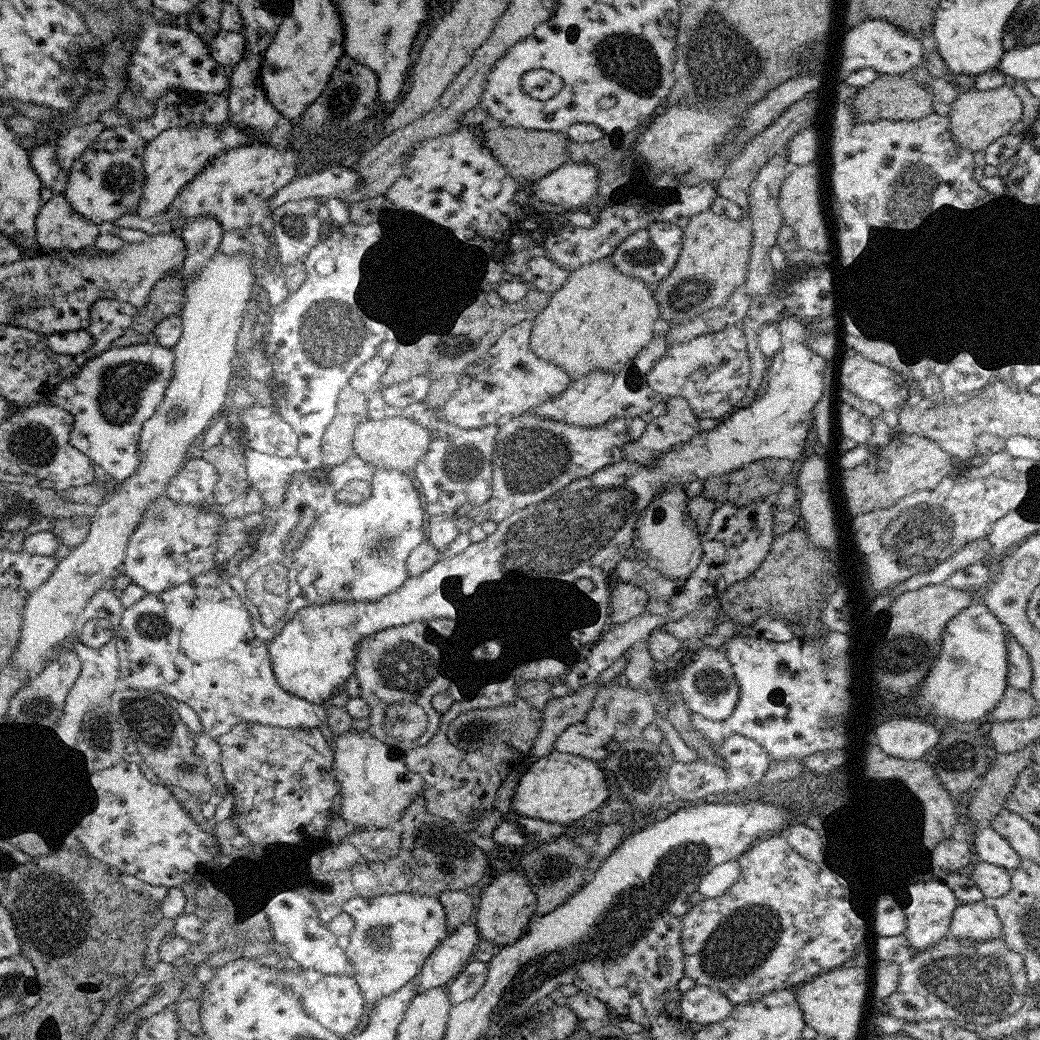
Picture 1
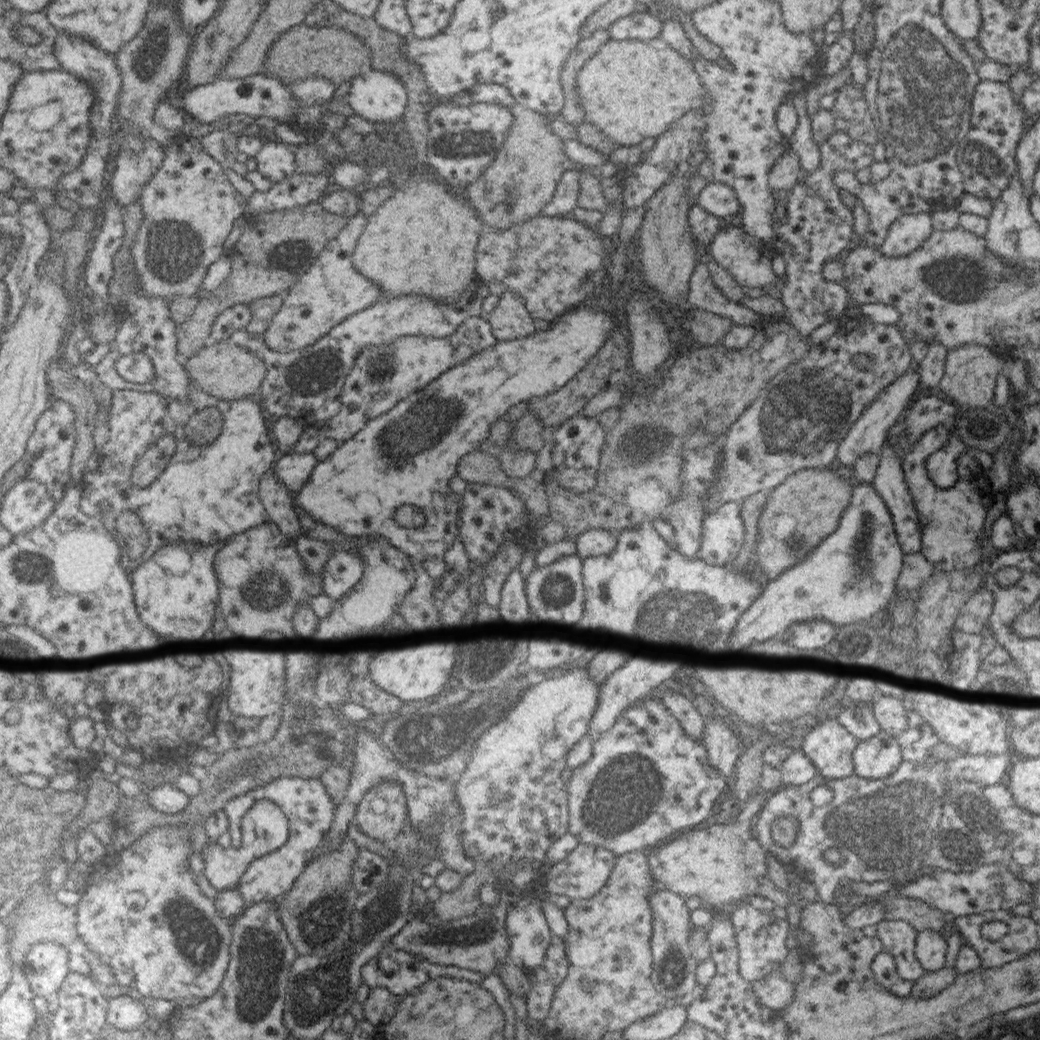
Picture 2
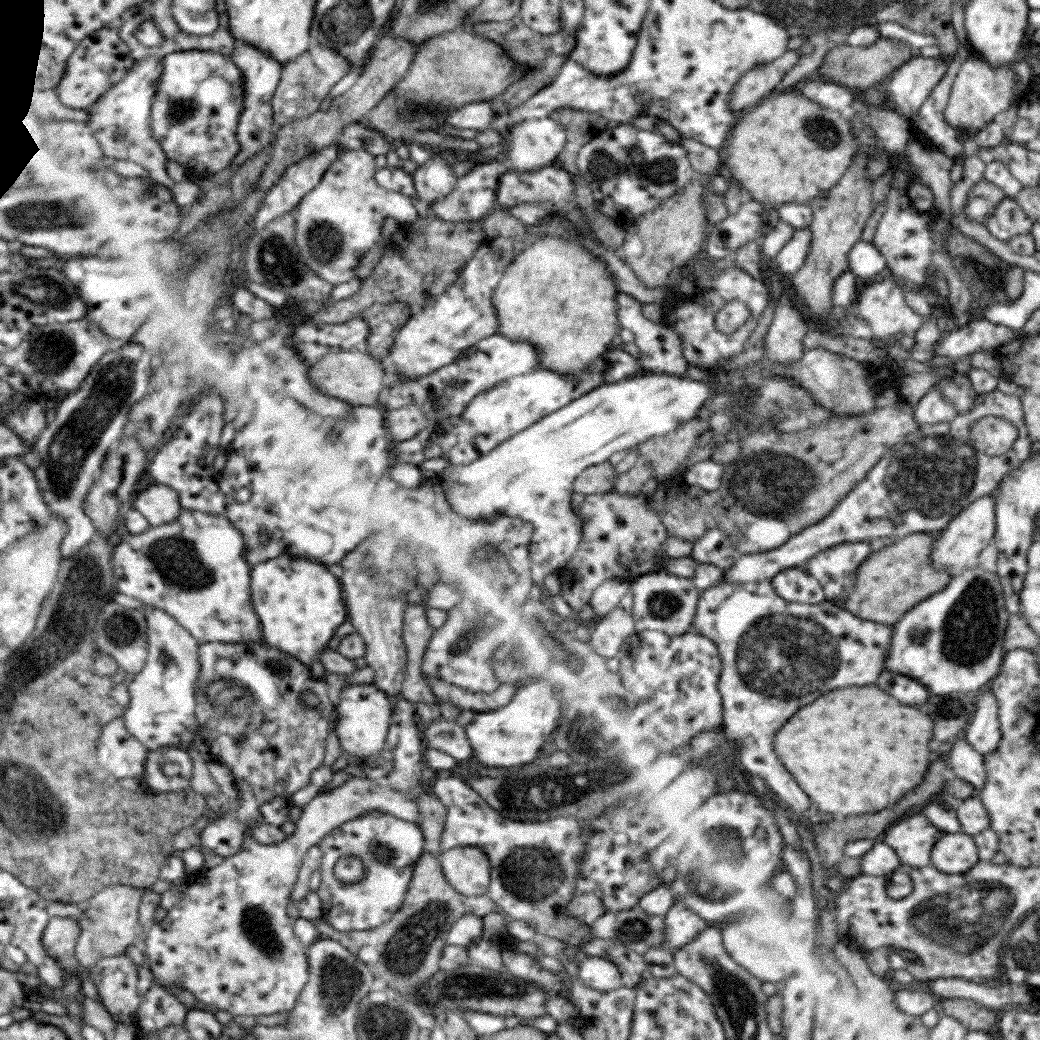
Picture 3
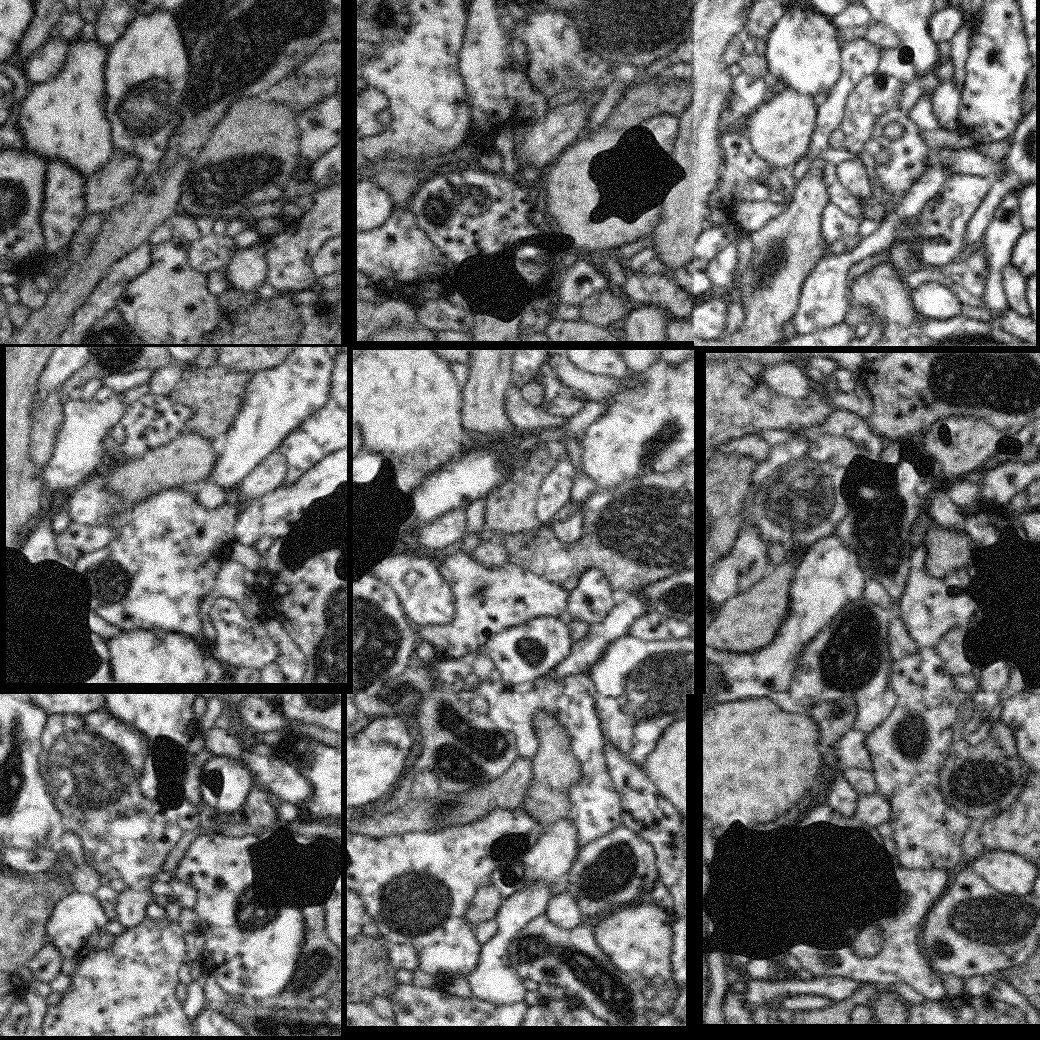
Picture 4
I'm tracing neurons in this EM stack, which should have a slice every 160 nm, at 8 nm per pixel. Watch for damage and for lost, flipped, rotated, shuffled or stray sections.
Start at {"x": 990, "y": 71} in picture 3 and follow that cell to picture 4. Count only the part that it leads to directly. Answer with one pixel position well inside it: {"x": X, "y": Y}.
{"x": 780, "y": 132}

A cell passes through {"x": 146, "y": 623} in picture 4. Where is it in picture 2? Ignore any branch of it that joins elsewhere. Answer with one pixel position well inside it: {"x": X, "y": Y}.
{"x": 210, "y": 494}

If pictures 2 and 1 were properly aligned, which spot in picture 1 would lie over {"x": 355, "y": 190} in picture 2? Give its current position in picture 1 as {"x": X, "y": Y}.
{"x": 522, "y": 291}

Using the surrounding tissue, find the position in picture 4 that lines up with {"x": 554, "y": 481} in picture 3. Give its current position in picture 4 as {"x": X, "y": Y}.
{"x": 419, "y": 541}

